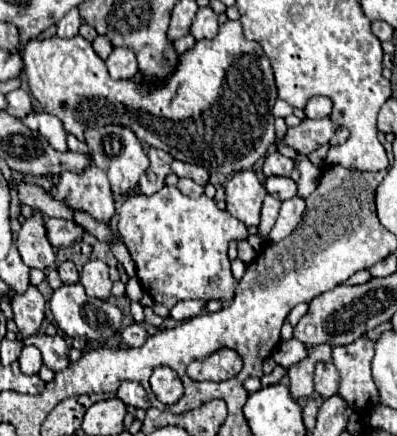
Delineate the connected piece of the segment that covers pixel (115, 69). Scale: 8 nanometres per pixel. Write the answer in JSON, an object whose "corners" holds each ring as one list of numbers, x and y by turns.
{"corners":[[115,48,111,56,107,58,107,68,111,78,121,80,121,78,133,78,139,72,135,52,131,48]]}

